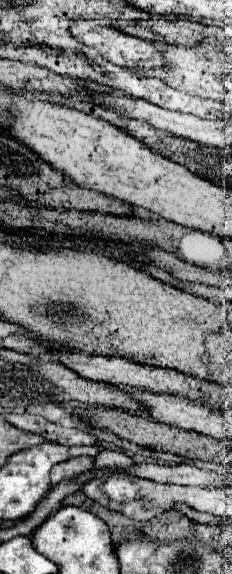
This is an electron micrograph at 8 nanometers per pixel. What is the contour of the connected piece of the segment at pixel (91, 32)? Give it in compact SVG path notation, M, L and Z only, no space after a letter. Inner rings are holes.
M72 20L72 36L96 48L106 60L126 68L164 68L166 60L152 42L132 38L114 28L102 28L94 20Z

